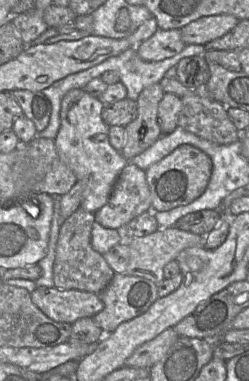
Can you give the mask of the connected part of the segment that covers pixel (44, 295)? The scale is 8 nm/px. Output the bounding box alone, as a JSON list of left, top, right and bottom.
[30,286,104,324]

